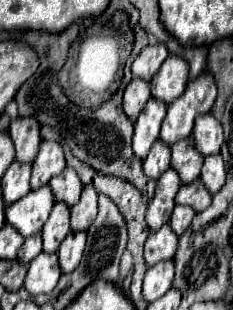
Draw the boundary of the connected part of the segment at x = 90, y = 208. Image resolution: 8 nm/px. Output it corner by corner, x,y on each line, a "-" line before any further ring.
84,186
80,202
72,206
72,230
76,232
88,230
96,218
96,212
98,212
98,192
94,190
94,186

